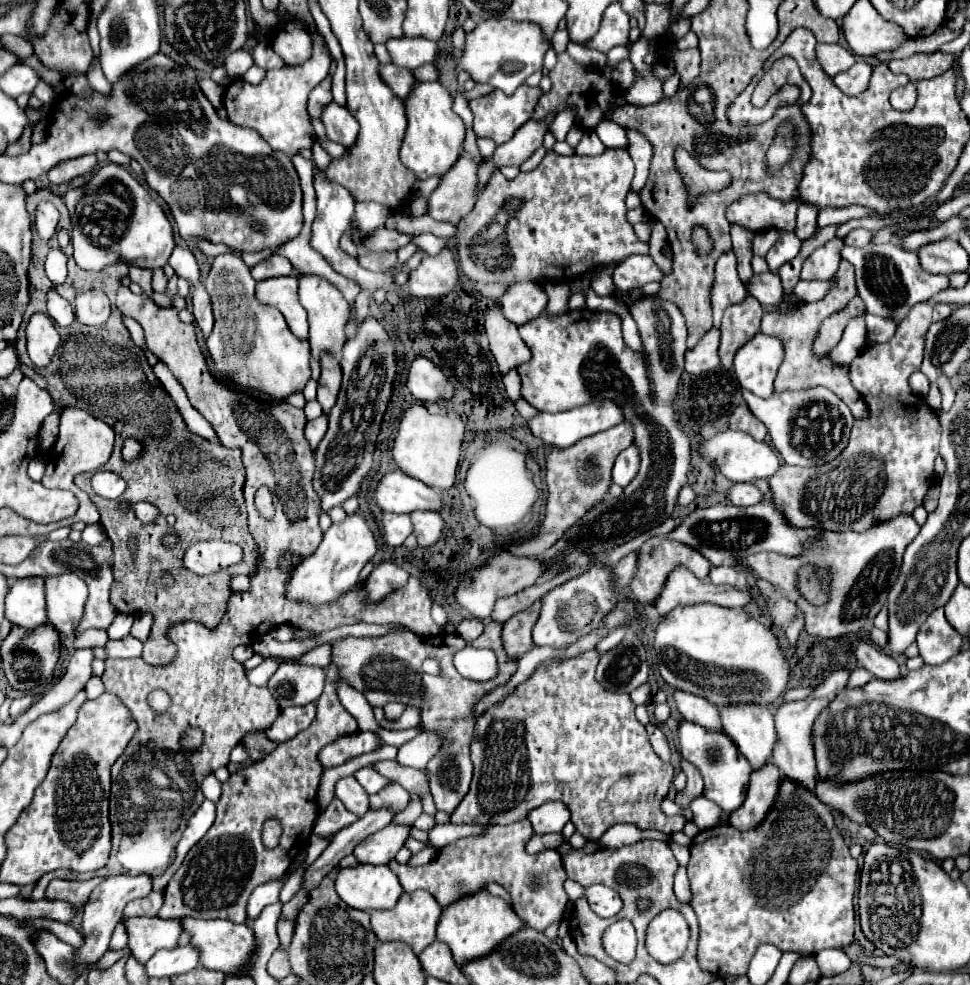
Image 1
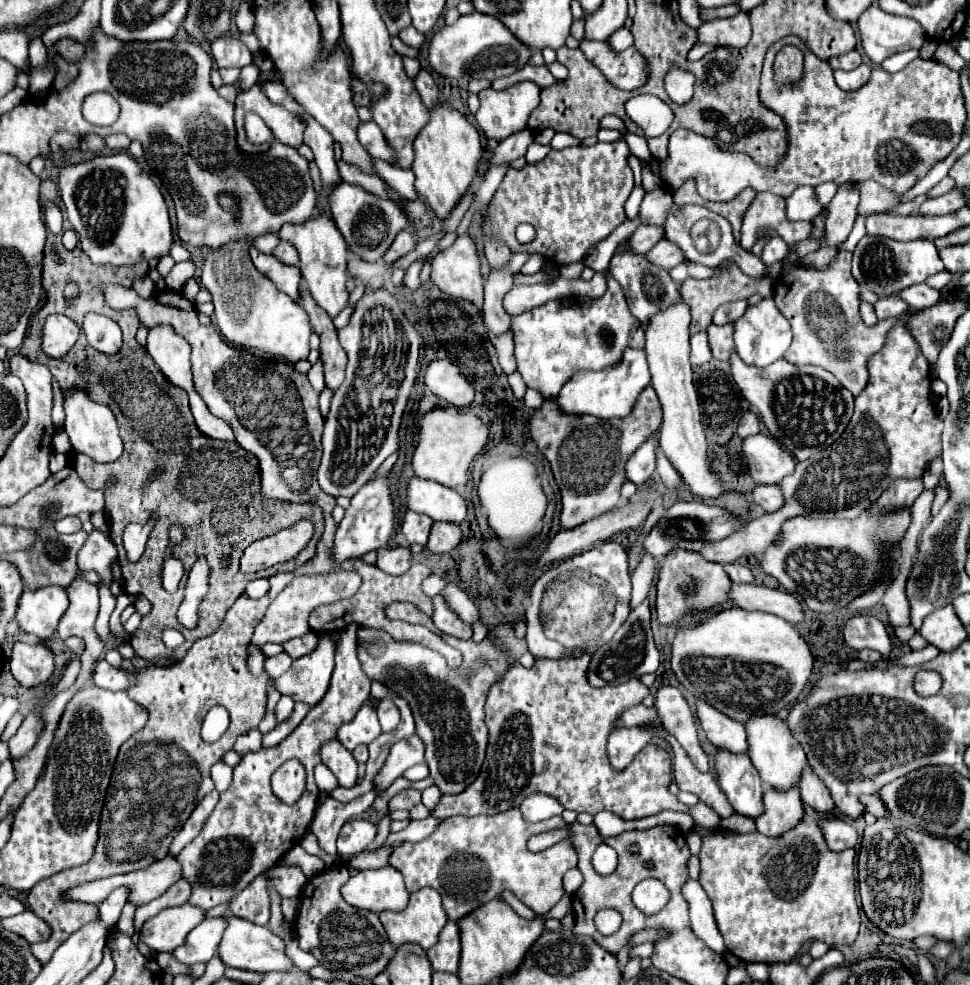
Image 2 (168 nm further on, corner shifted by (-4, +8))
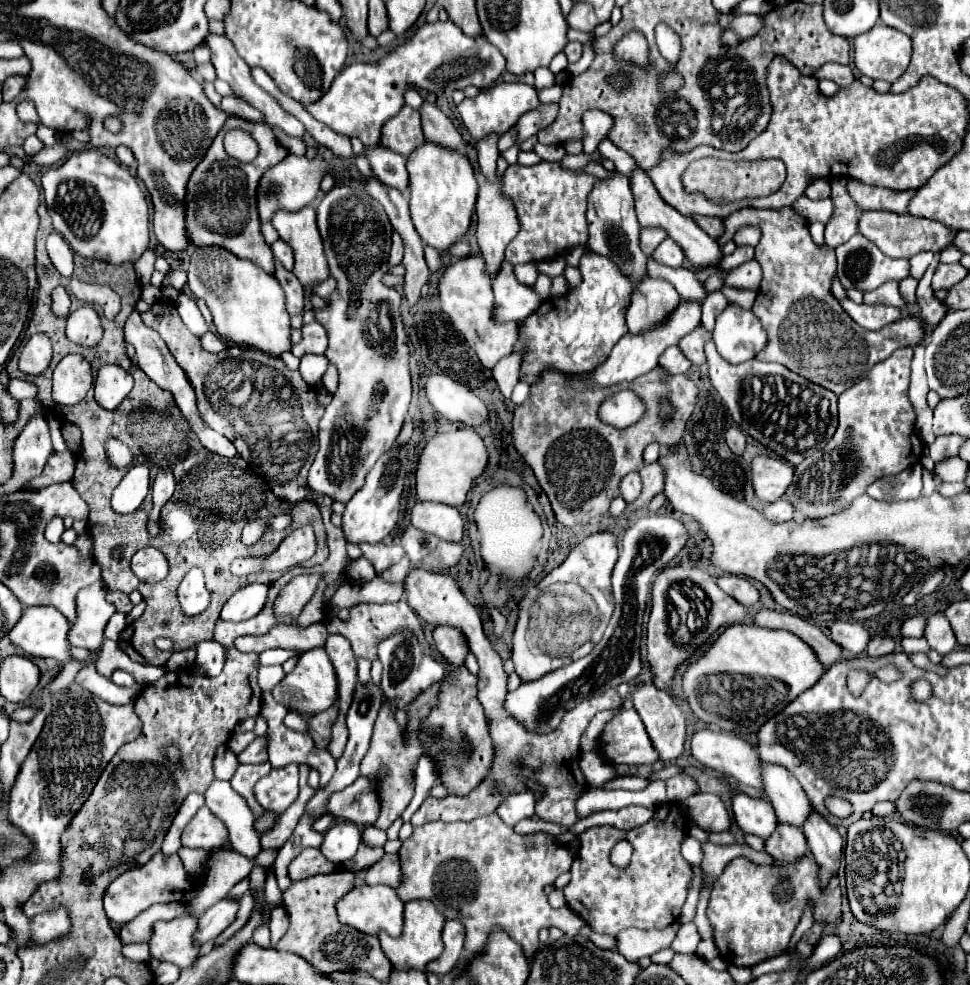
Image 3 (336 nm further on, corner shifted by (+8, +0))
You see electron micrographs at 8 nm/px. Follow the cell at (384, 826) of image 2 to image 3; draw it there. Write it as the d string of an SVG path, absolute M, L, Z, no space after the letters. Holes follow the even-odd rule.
M360 845L358 853L352 859L348 859L346 863L342 863L342 867L348 869L348 871L360 871L360 869L370 867L376 861L380 861L382 855L384 855L384 849L374 849L374 847L368 847L368 845Z

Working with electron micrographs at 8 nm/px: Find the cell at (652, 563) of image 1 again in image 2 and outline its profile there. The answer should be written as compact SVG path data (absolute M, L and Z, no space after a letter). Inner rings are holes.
M674 549L668 553L658 569L658 585L656 585L656 613L658 621L662 625L678 623L684 615L706 611L708 607L714 607L716 603L722 603L726 599L726 593L730 589L730 579L724 573L722 565L706 561L696 551L686 549Z

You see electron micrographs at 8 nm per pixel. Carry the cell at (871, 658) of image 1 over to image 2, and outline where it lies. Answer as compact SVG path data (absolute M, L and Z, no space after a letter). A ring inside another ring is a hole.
M858 615L848 619L844 627L844 643L856 651L878 651L882 657L890 657L892 653L892 641L886 627L872 615Z

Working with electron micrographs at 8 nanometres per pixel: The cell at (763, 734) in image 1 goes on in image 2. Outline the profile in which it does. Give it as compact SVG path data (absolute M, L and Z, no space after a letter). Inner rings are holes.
M752 717L752 721L744 721L748 733L748 755L752 765L756 767L760 779L774 789L788 789L794 781L798 781L802 769L806 767L806 755L802 745L792 737L788 723L776 717Z

